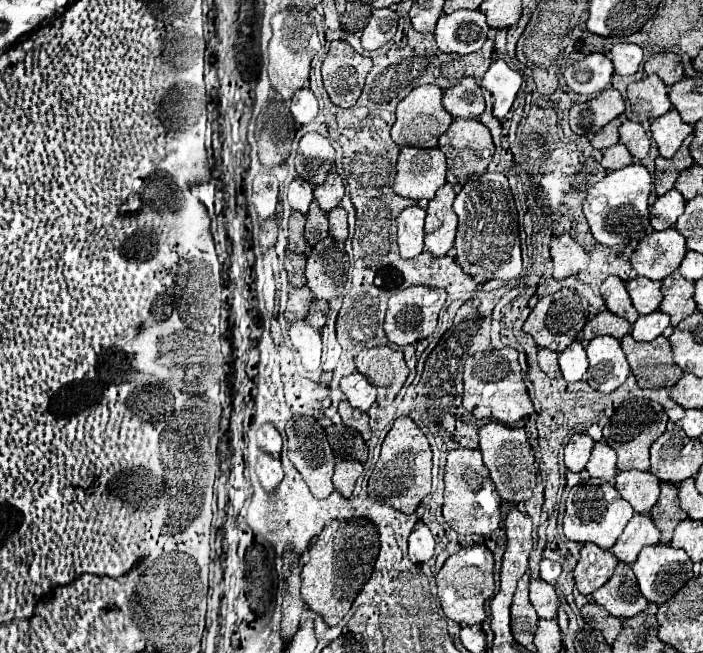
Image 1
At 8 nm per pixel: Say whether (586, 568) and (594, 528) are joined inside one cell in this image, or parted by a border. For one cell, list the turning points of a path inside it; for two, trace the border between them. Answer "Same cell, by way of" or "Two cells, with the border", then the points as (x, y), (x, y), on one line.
Two cells, with the border (586, 542), (593, 542), (594, 544), (596, 544), (596, 546), (599, 546), (604, 550), (610, 550)

